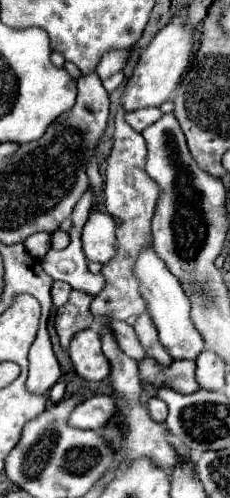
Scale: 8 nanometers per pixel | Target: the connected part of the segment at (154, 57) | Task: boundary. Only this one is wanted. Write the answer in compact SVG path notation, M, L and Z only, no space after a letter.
M180 16L174 18L164 30L160 30L148 48L140 54L142 58L138 60L132 76L128 78L124 92L122 92L122 108L126 112L138 110L138 108L148 108L148 106L160 106L162 102L170 100L174 94L176 86L180 84L182 74L188 68L190 54L192 54L192 42L194 42L194 28L188 28L182 24Z

